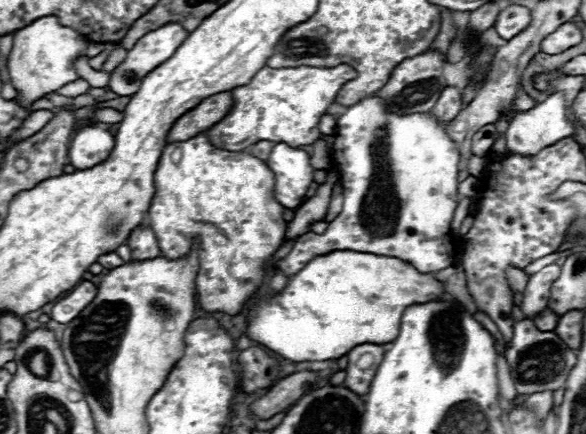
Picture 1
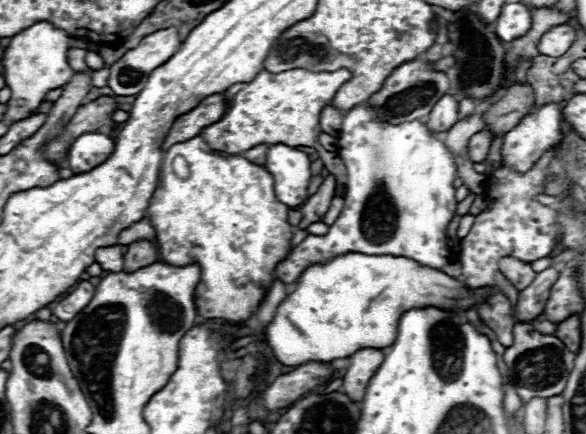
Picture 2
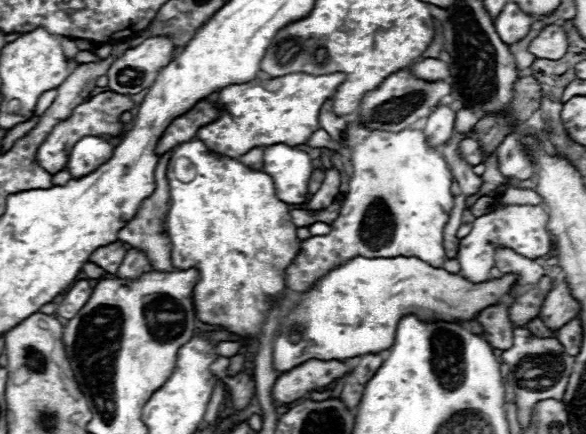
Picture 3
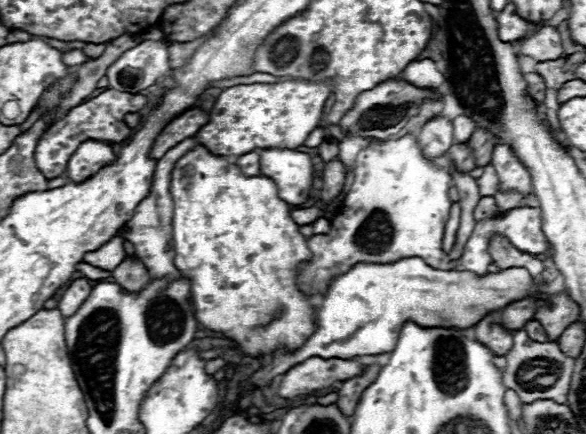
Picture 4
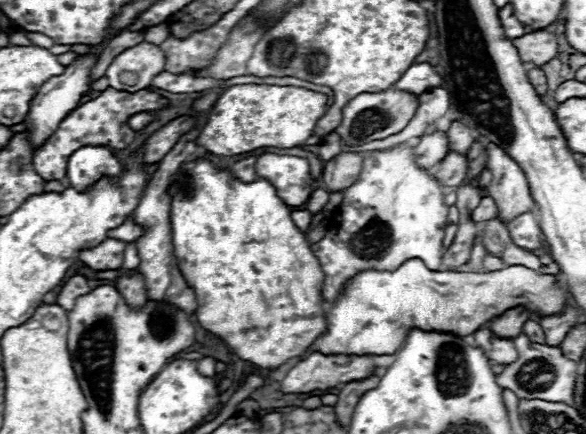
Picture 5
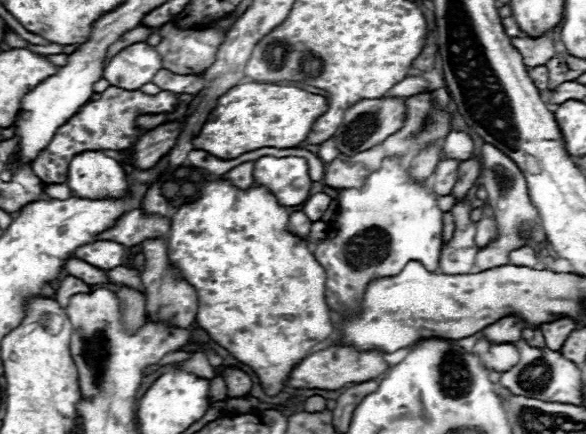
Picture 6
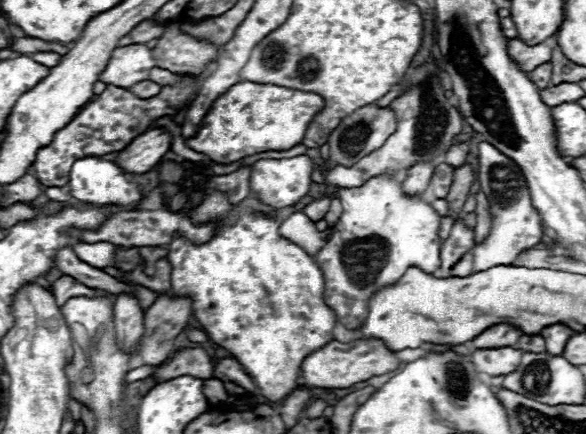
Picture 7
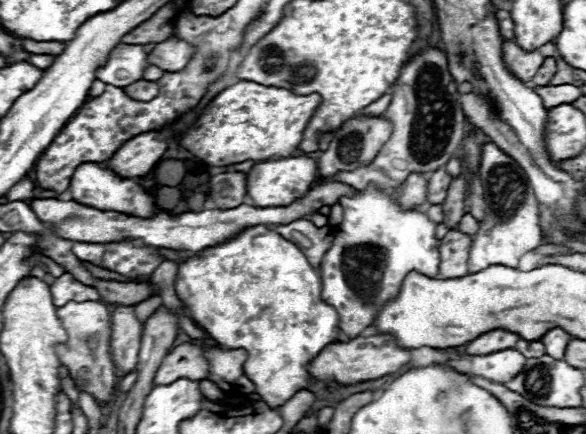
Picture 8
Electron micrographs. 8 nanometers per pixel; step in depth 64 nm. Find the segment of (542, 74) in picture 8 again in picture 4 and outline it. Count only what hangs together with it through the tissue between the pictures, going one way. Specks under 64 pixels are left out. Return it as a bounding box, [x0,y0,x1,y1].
[524,72,546,104]

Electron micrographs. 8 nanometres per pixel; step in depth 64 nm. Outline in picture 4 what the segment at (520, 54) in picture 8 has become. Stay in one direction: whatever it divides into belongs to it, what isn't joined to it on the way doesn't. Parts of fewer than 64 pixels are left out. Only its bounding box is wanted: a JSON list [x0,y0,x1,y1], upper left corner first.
[518,26,562,62]

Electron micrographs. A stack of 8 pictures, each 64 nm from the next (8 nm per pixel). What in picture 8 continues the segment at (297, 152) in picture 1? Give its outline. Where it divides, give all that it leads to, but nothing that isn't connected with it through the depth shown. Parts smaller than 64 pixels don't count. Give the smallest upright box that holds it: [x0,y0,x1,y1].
[246,156,316,208]

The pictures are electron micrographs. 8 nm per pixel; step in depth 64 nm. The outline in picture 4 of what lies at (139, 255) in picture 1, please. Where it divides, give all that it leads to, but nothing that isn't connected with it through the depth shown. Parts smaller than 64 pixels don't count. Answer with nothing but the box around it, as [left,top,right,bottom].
[112,258,148,294]

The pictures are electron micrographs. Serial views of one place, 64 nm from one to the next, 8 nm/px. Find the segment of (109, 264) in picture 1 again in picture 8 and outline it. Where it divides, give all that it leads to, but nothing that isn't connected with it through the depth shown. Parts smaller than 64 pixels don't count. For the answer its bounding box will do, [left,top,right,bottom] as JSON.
[72,242,104,266]

